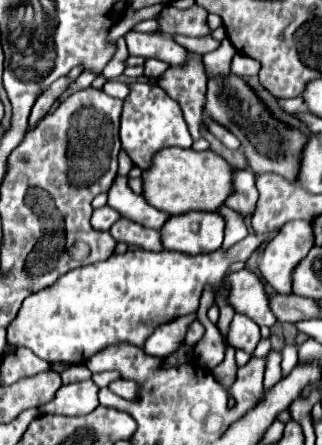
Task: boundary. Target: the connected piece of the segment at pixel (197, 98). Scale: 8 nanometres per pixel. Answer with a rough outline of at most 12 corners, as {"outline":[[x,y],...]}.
{"outline":[[200,55],[169,68],[158,85],[178,101],[194,141],[200,139],[206,75]]}

